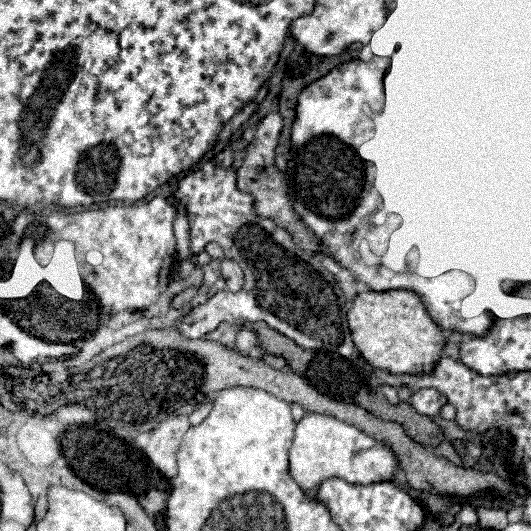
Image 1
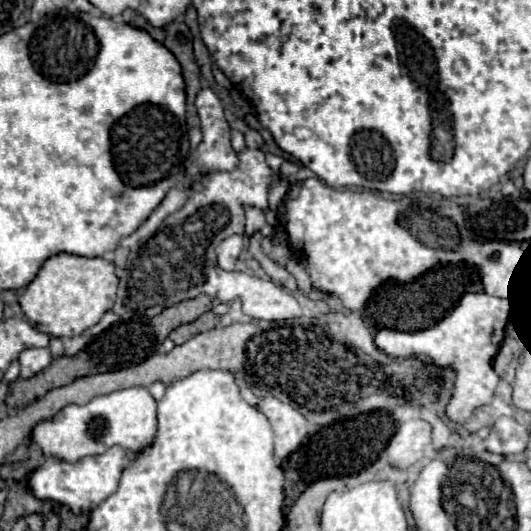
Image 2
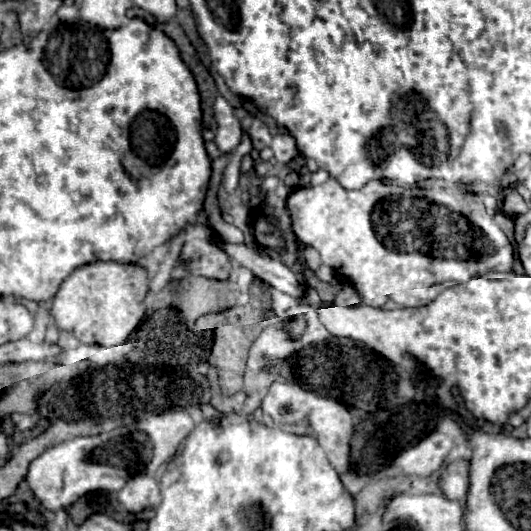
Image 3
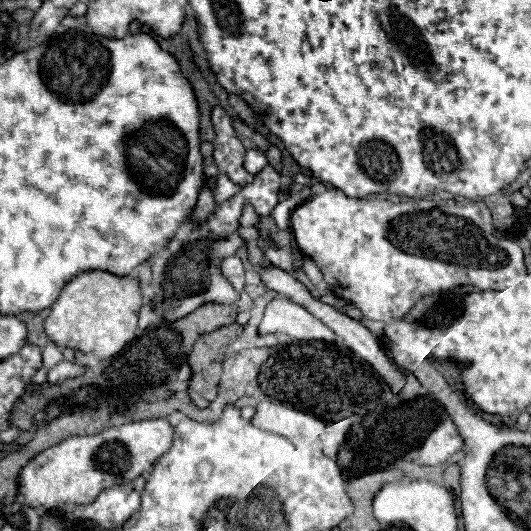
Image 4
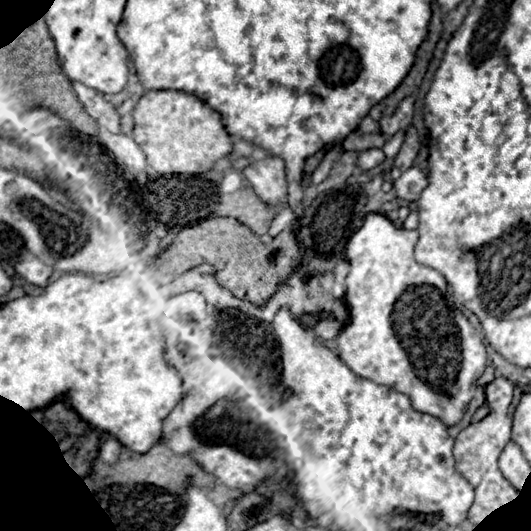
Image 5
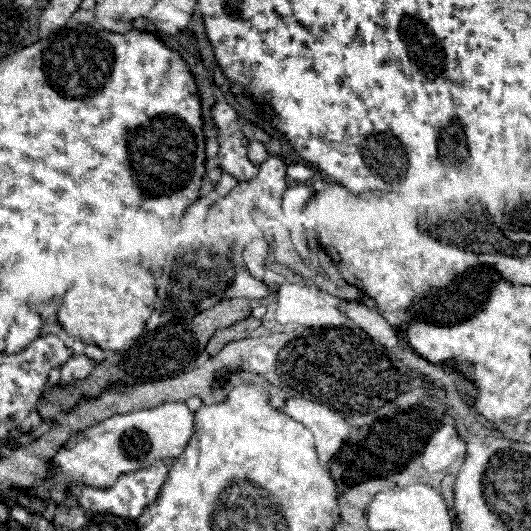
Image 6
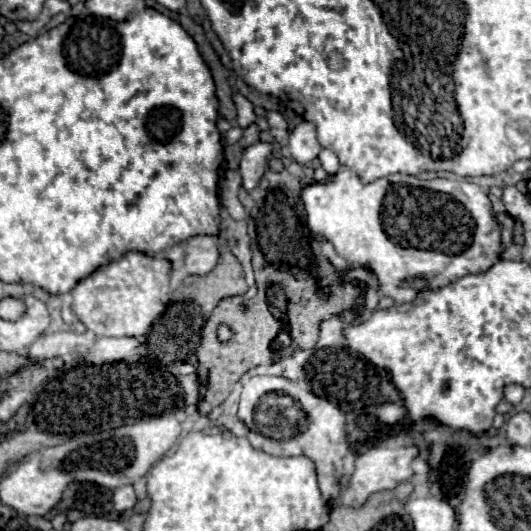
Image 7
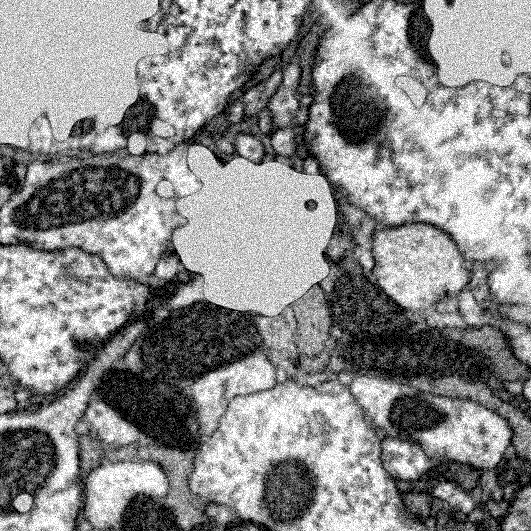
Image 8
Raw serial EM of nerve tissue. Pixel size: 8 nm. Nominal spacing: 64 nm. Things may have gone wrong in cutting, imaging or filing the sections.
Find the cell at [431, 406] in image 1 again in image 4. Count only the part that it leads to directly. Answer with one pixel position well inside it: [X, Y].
[64, 370]

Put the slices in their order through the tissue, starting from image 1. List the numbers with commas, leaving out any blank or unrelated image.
1, 2, 6, 4, 8, 3, 5, 7

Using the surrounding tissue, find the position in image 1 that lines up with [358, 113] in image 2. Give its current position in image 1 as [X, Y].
[118, 125]

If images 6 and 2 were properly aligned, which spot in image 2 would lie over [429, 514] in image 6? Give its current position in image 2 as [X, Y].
[383, 515]

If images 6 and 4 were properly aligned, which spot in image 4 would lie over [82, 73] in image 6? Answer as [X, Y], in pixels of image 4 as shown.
[77, 81]

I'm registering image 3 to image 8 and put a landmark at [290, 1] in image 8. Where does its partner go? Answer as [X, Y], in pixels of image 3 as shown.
[220, 39]

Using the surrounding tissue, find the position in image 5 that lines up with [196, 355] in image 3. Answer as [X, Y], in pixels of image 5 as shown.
[169, 221]

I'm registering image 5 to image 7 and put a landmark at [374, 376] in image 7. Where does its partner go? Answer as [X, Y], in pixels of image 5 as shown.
[270, 385]

